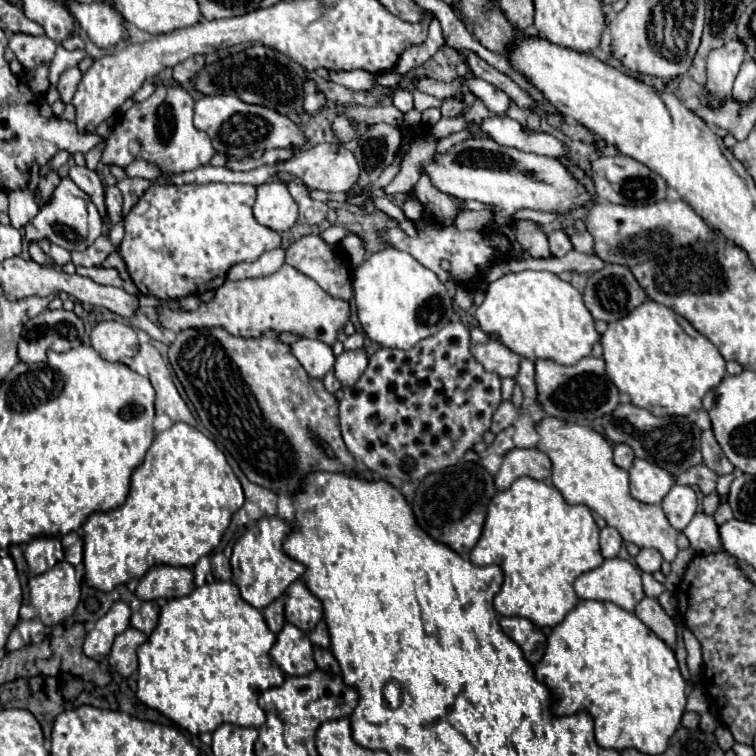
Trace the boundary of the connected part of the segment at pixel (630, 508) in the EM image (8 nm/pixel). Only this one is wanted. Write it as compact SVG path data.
M552 418L538 422L536 430L542 436L538 448L552 460L552 484L568 504L584 504L600 514L608 526L620 532L624 542L634 542L638 548L656 548L666 562L676 558L678 532L668 524L660 506L648 506L630 496L628 472L612 462L612 446L604 436L588 426L564 424Z

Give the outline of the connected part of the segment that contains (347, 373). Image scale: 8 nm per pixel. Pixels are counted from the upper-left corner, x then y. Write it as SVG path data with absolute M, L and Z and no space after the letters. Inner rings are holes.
M364 348L346 350L342 356L336 358L334 374L340 380L340 384L346 388L346 386L356 384L356 380L364 374L366 366L368 366L368 354Z

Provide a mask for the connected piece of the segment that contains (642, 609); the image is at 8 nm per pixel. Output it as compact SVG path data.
M642 598L636 606L636 616L670 648L676 646L676 624L672 618L660 608L660 604L654 598Z

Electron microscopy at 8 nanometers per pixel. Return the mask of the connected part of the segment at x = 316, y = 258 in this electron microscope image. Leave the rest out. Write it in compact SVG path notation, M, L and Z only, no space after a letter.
M310 234L304 236L300 240L296 240L288 250L286 250L286 264L294 266L296 270L300 270L302 274L306 274L308 278L312 278L314 282L320 284L322 290L326 290L328 294L342 298L342 300L350 300L352 298L352 282L350 282L350 262L348 256L342 252L340 244L326 244L318 234Z

